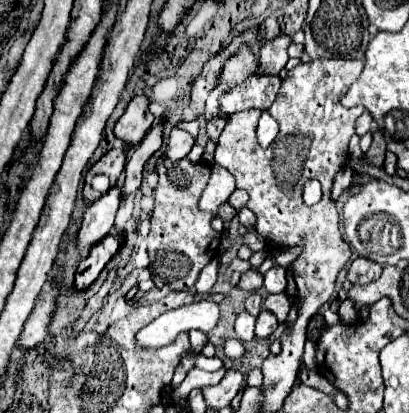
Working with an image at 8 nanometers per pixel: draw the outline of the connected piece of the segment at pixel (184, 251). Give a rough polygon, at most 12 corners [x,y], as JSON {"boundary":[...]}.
{"boundary":[[164,160],[148,254],[156,286],[190,290],[218,254],[198,210],[210,166]]}

